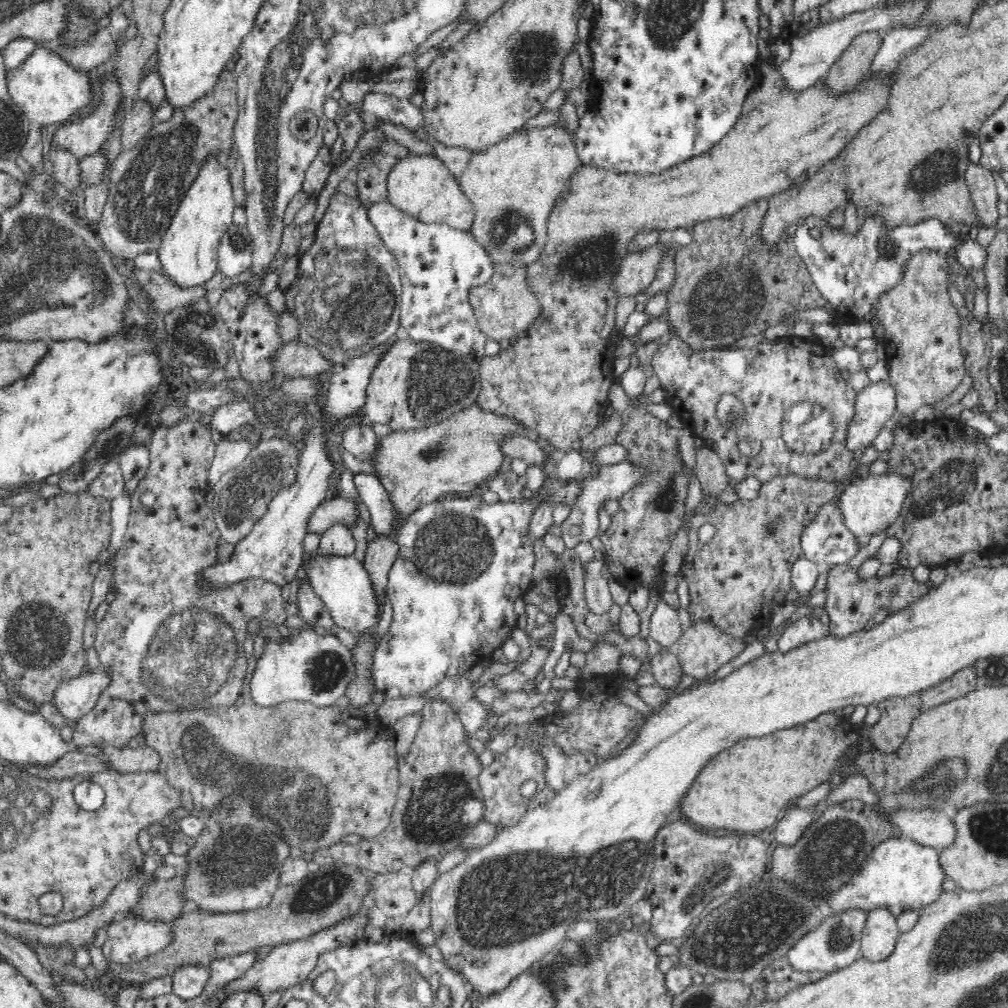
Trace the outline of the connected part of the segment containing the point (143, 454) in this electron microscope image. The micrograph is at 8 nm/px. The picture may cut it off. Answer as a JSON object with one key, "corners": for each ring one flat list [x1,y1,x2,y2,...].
{"corners":[[133,444,125,448,118,456,117,463,122,476,125,477,124,491,132,494,139,480,147,473,150,459,149,447,142,444]]}

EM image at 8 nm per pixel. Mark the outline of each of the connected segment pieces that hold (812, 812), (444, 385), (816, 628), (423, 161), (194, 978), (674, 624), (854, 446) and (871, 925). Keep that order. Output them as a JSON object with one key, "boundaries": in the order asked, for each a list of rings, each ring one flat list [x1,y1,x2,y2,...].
{"boundaries":[[[790,808,776,824,774,838,782,847,793,847,819,818,816,808]],[[410,336,394,337,371,370,362,414,370,423,388,424,394,431,426,428,476,404,480,389,478,361,470,355,458,355]],[[798,618,786,627,778,640,778,649,782,653,790,652,799,645,810,644,814,640,822,640,828,636,829,626,822,624,819,618]],[[407,155,392,168,386,186,389,204,425,221,426,224,443,224,468,231,473,223,475,210,472,202,461,190,454,174,437,156]],[[180,965,171,974,173,993,182,1000,193,999,203,991,208,977,208,967,202,965]],[[660,601,650,616,649,636,664,647,664,651,675,650,677,641,682,637,678,610]],[[888,380,870,383,869,386,857,392,854,416,852,416,850,424,848,424,846,434,845,443,848,451,854,453,858,448,866,448,873,444,873,440,879,435,884,424,892,416,896,416,896,407,896,393,894,392,894,387,892,387]],[[886,907,867,911,861,936,861,953,869,961,884,960,894,950,899,937,897,917]]]}

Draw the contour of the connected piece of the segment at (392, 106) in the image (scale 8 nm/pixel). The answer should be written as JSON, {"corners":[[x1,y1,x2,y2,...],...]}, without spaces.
{"corners":[[370,91,363,96,363,108,375,118,380,117,411,130,427,128,422,109,414,106,408,99]]}

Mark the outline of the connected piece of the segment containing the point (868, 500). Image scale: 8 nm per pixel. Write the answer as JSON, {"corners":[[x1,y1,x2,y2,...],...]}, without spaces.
{"corners":[[890,472,881,475,869,475,843,484,835,499,842,515,843,523,857,538,869,538,877,532,884,531,890,524,901,518,901,508,906,493,911,488,912,480]]}

